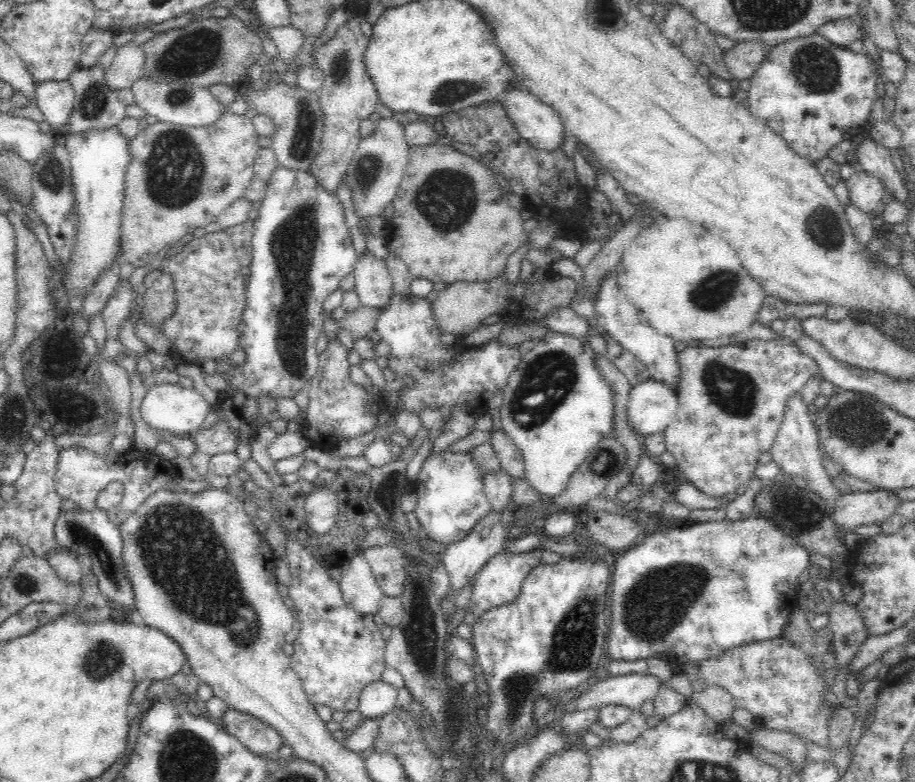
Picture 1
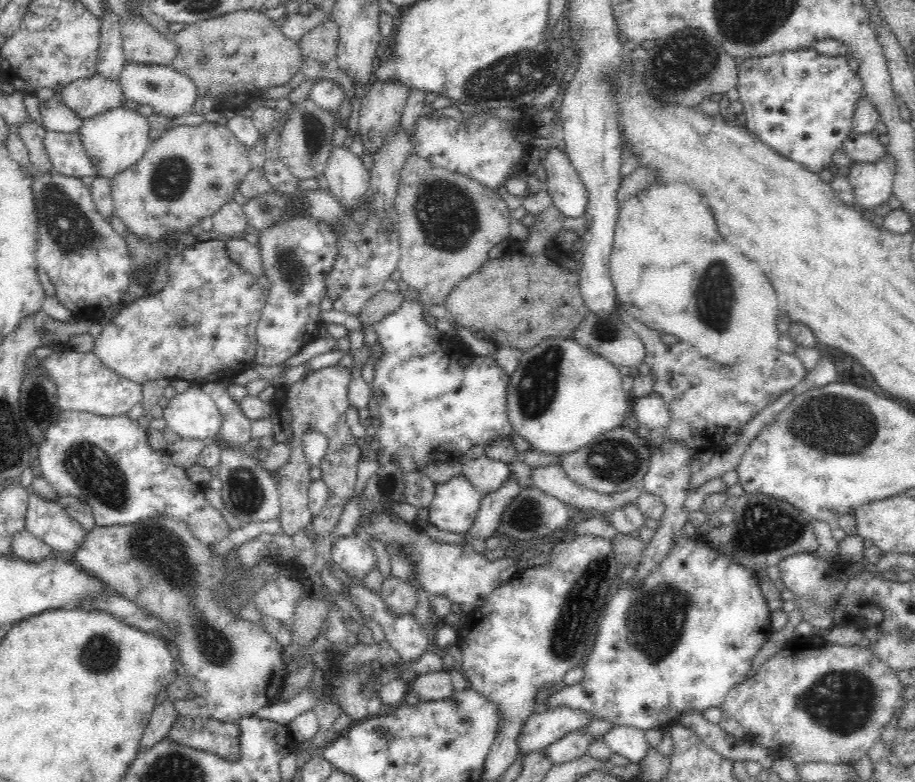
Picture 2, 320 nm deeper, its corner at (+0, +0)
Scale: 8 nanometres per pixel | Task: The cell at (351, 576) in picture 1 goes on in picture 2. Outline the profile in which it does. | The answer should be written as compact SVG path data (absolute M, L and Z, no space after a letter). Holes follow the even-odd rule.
M352 533L336 538L331 548L331 562L345 570L349 577L362 580L377 562L369 541L362 534Z

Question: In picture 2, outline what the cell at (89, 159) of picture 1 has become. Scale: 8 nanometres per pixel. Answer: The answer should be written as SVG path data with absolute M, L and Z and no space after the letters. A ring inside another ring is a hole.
M120 106L83 119L83 127L78 133L87 155L97 164L97 176L110 179L142 158L151 143L149 130L146 116L142 116L137 109Z

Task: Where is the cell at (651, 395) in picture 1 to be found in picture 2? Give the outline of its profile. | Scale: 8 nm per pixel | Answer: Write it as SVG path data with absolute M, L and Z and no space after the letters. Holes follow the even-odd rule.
M659 394L638 398L629 414L638 418L638 424L650 430L663 430L670 423L670 410Z

